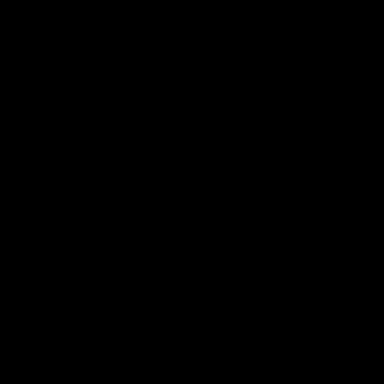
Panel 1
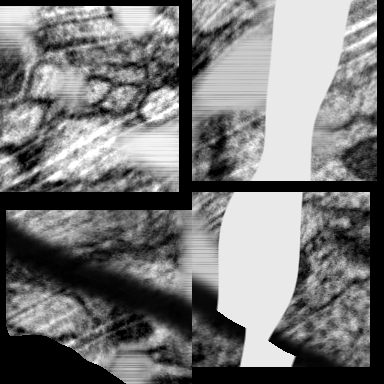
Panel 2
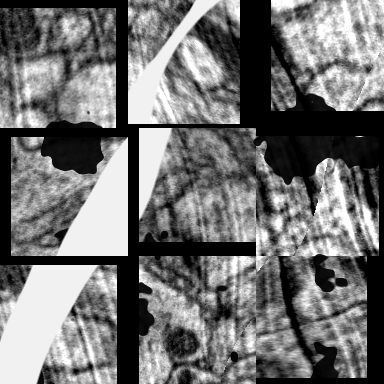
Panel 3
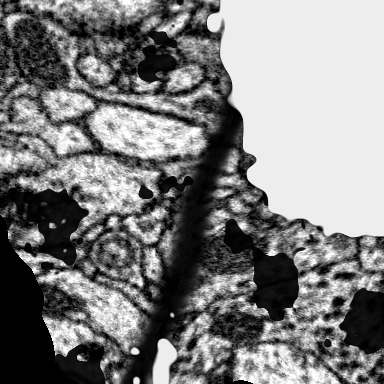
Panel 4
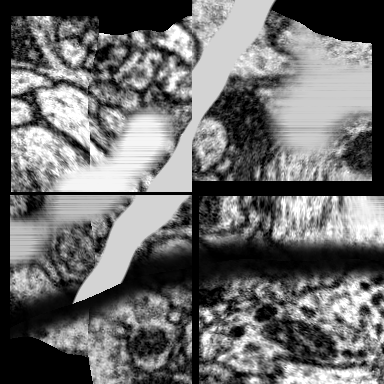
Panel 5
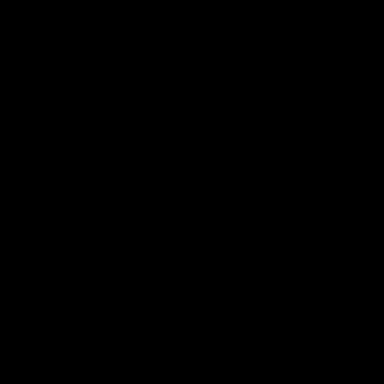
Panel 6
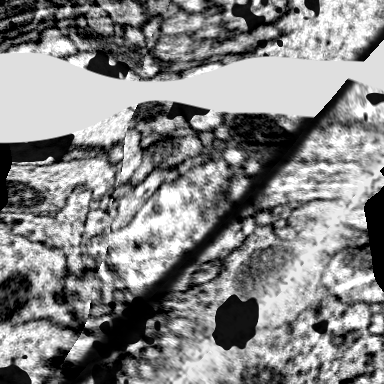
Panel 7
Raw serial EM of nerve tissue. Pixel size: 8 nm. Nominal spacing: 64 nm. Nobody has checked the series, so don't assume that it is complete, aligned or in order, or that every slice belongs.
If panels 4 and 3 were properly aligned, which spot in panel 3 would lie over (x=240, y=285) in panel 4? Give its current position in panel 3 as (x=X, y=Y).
(x=269, y=322)

